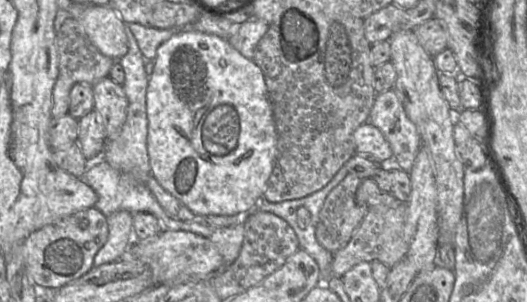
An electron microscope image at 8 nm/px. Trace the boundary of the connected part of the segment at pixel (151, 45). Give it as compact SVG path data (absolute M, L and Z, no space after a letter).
M139 23L127 24L128 30L135 37L139 49L146 60L145 69L150 76L153 60L158 47L179 32L179 28L152 28Z

